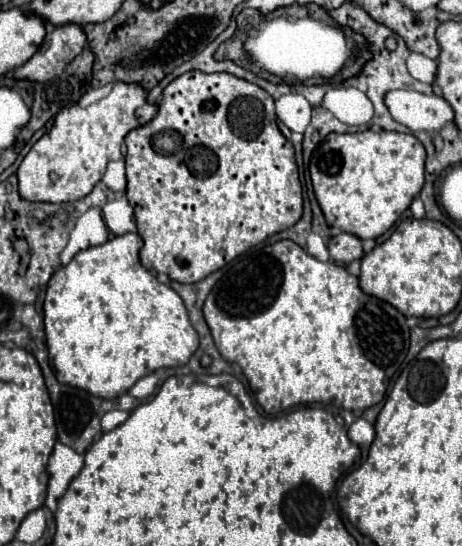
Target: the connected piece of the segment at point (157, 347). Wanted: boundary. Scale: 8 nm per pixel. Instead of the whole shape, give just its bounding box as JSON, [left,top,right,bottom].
[43,234,199,398]

